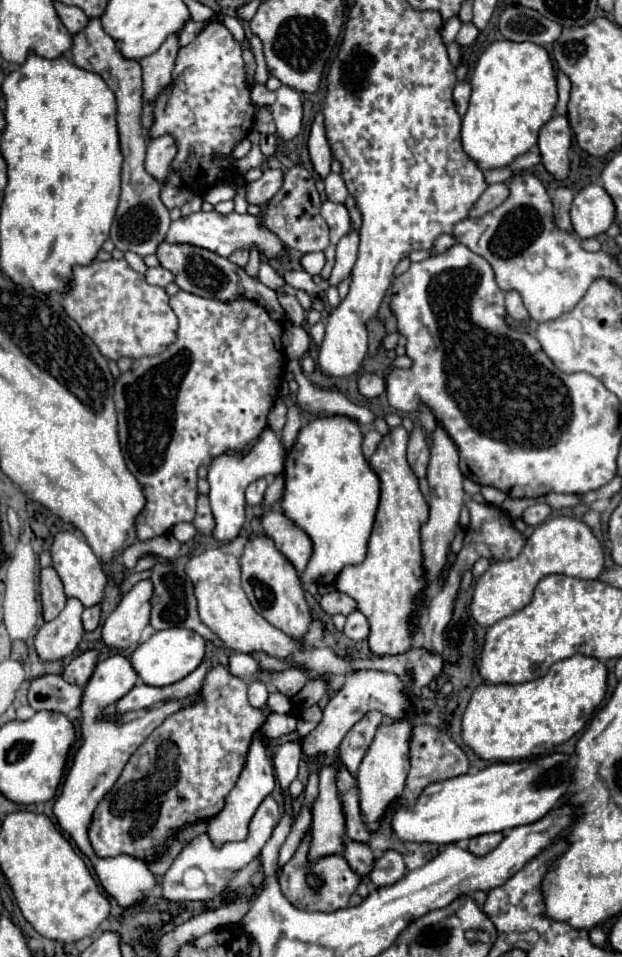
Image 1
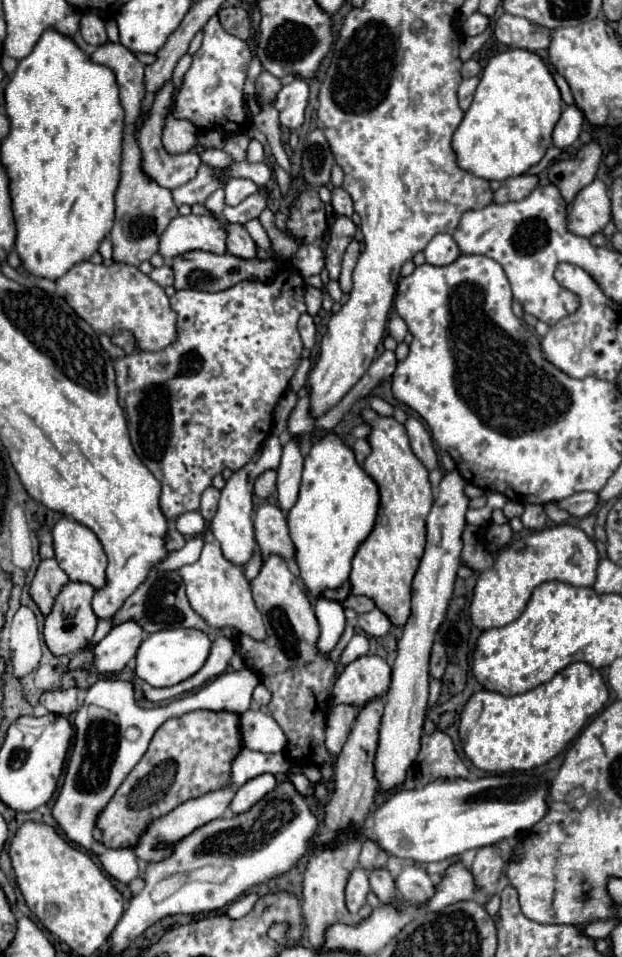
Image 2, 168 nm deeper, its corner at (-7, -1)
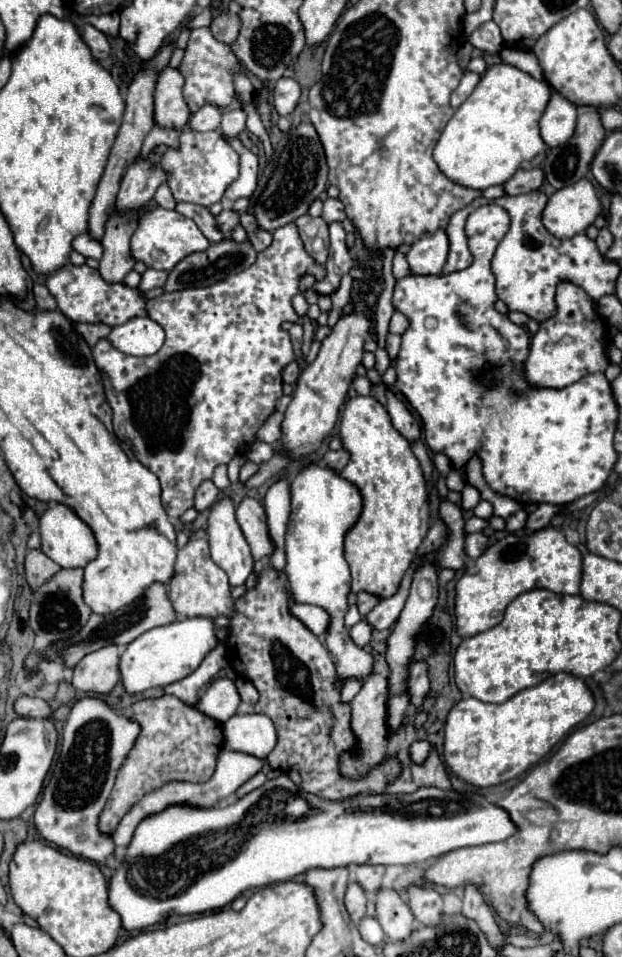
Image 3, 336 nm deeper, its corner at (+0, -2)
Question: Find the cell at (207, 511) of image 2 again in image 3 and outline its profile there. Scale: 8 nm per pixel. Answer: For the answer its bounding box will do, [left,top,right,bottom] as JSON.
[194,481,220,513]

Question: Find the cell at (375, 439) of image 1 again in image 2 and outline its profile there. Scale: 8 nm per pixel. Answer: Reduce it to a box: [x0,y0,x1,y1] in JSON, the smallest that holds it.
[351,438,371,464]

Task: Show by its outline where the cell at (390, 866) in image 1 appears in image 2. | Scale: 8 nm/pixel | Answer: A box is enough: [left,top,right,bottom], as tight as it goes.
[395,864,435,906]

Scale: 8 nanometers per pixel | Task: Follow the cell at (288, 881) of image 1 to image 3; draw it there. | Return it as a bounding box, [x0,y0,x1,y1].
[344,883,366,925]

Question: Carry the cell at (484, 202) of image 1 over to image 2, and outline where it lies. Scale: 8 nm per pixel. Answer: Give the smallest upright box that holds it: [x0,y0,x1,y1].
[493,174,539,204]

